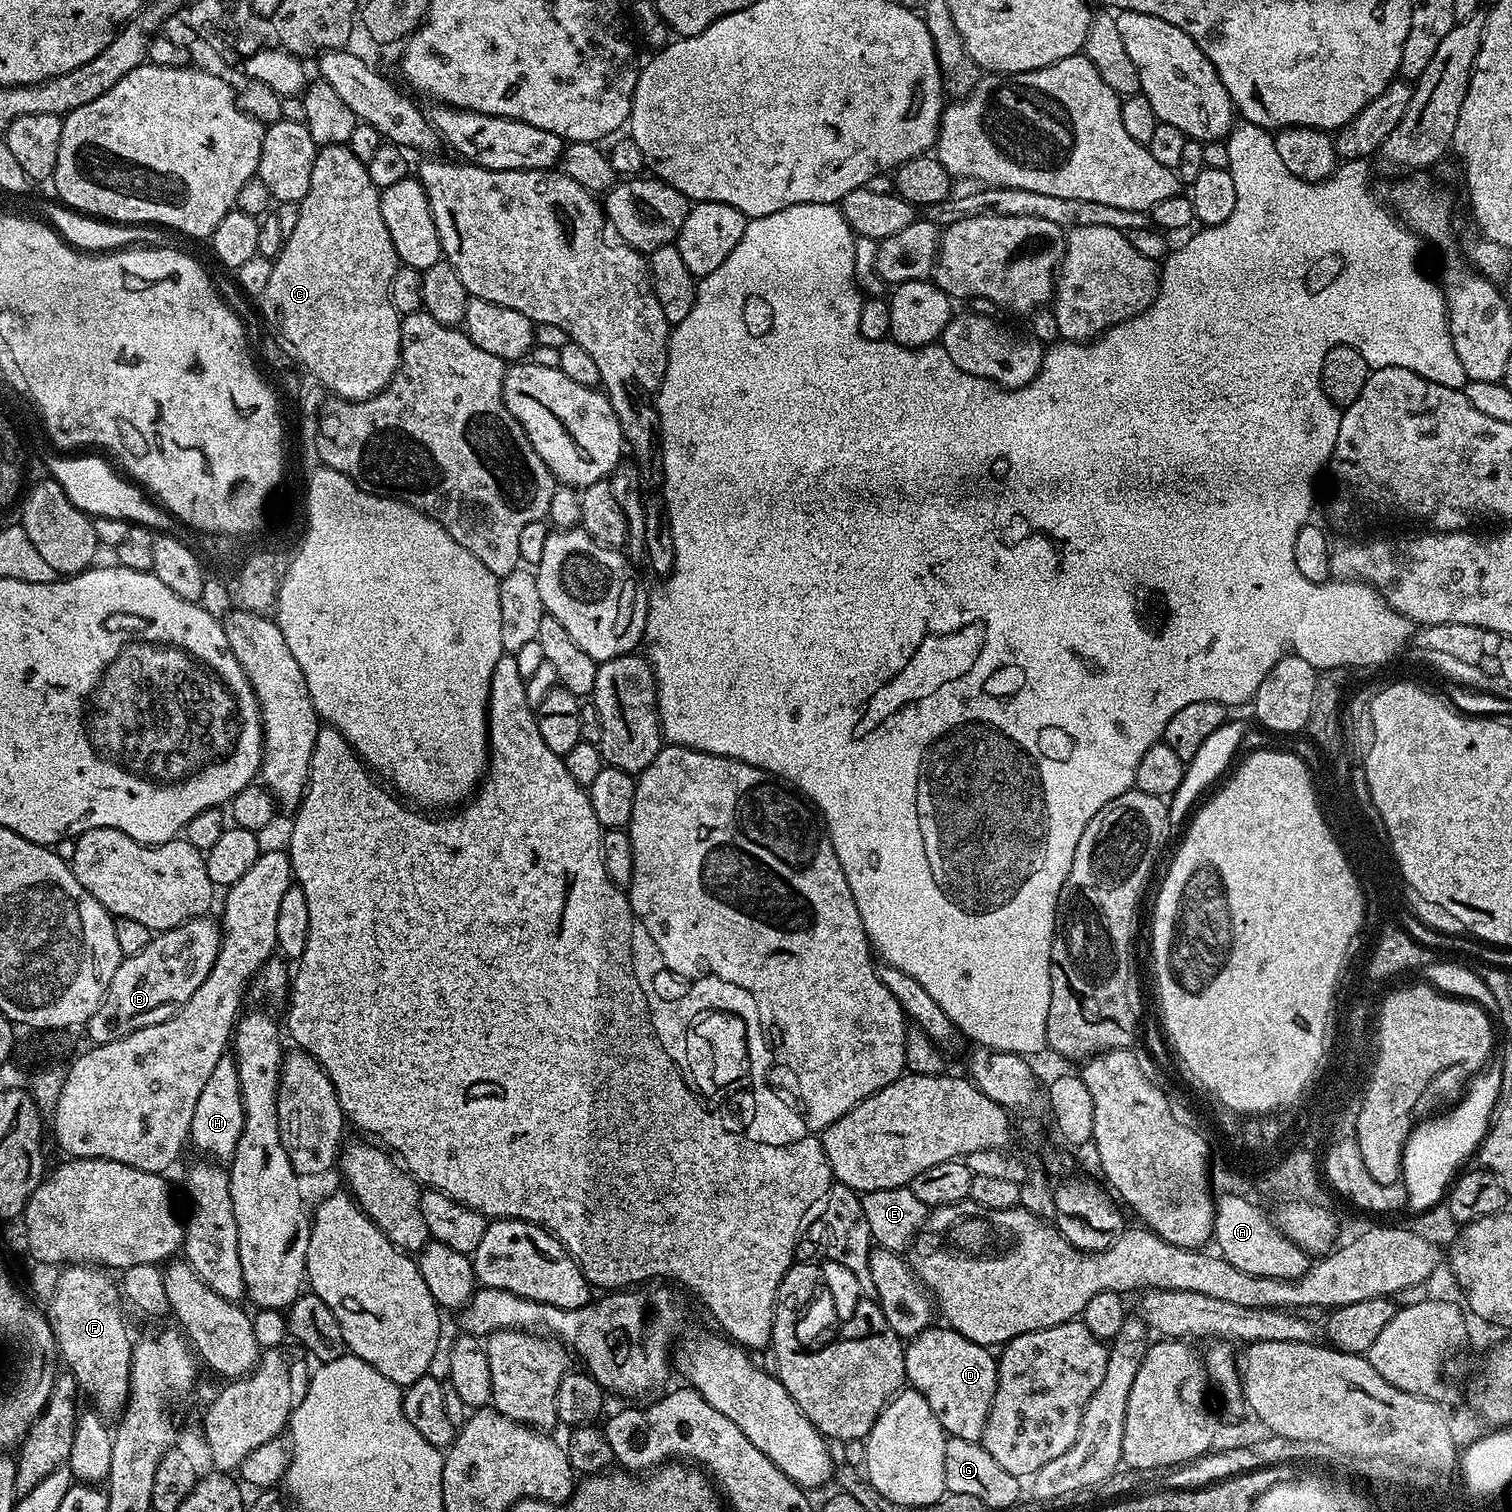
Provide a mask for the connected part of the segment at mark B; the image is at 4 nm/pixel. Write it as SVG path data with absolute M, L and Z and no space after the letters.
M208 914L196 916L170 930L155 933L150 946L121 959L118 970L114 970L114 978L110 978L104 1001L86 1025L93 1045L126 1038L126 1034L134 1034L134 1030L170 1018L173 1010L186 1003L190 994L206 982L206 974L210 974L214 958L218 958L222 935L221 925L217 921L215 924L210 917Z

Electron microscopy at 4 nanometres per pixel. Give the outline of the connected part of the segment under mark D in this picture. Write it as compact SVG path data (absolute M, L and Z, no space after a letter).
M930 1326L926 1331L918 1333L907 1341L904 1350L904 1374L907 1383L916 1389L926 1402L930 1402L930 1410L934 1410L934 1418L944 1427L945 1433L954 1438L966 1438L977 1442L984 1439L986 1418L990 1414L990 1406L996 1389L996 1361L987 1347L970 1342L962 1334L947 1326Z

